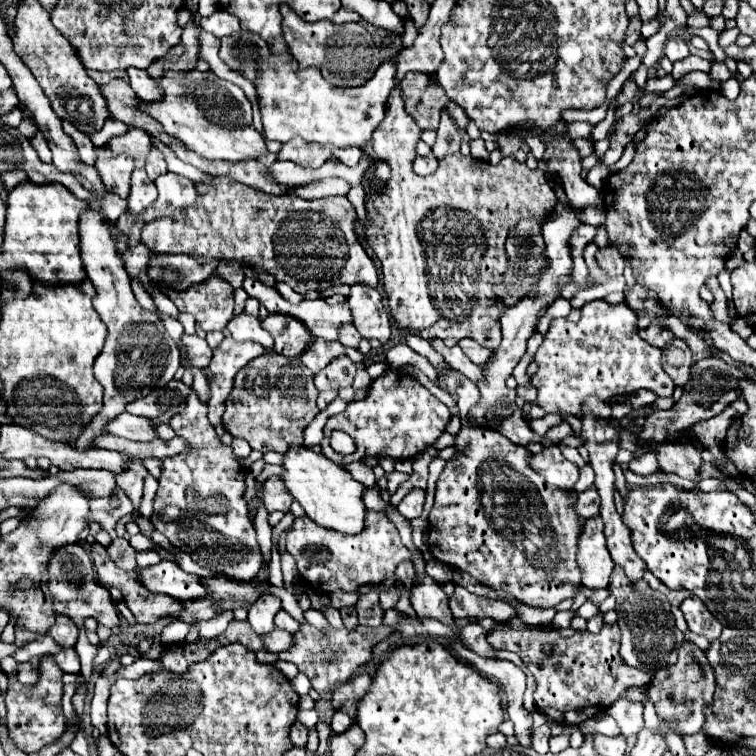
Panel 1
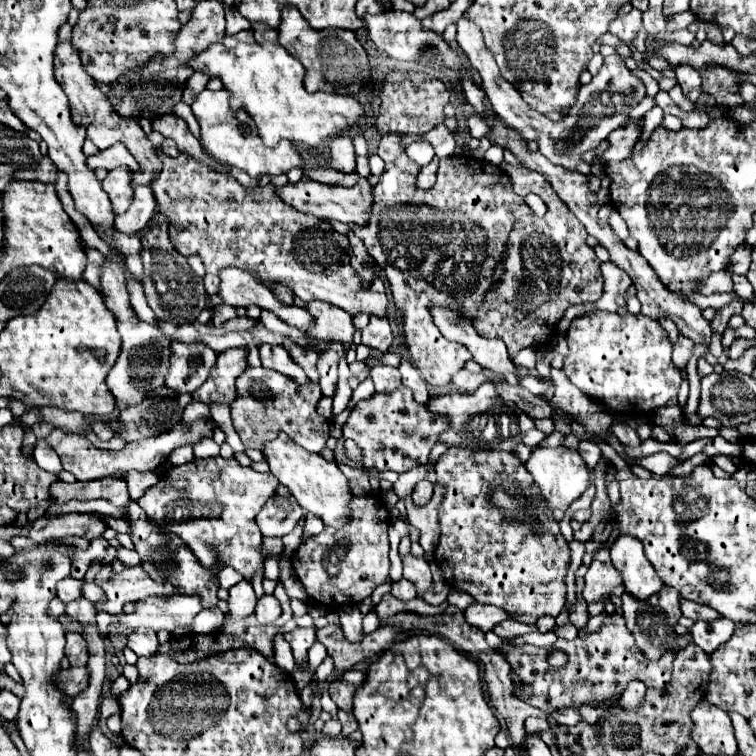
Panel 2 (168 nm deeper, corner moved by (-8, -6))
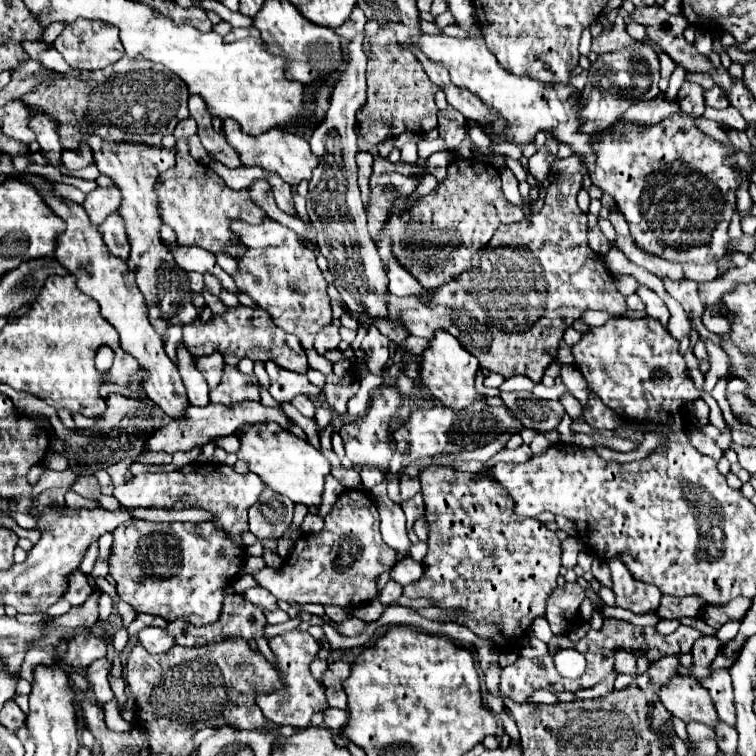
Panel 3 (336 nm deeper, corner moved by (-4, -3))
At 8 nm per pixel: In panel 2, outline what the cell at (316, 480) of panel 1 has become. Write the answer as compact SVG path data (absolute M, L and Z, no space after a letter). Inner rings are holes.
M281 433L273 441L267 441L261 453L263 453L265 461L269 463L269 469L277 477L277 481L287 487L287 491L297 499L297 503L305 511L319 515L323 519L323 523L329 527L337 529L337 527L345 525L349 501L353 495L351 495L345 475L333 461L325 461L321 455L305 451L293 439L289 439L285 433Z

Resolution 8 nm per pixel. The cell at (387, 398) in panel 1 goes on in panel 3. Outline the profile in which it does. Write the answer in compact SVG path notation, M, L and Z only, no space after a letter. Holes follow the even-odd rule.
M381 386L381 388L377 388L375 396L371 398L365 416L361 416L357 420L351 420L351 422L343 422L339 434L343 438L343 446L345 446L347 458L351 462L363 464L363 466L377 466L379 470L387 472L389 460L393 456L391 426L393 426L393 418L397 416L401 406L403 406L403 398L397 394L397 390L393 386Z

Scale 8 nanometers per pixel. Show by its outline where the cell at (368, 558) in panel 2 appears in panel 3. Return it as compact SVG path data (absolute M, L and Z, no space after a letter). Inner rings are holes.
M347 490L339 494L333 510L325 516L325 526L317 534L303 534L281 570L271 572L263 568L257 574L257 582L267 588L277 600L289 600L297 604L323 604L355 608L371 602L377 594L377 576L389 570L397 562L395 552L383 544L379 534L379 512L365 490Z

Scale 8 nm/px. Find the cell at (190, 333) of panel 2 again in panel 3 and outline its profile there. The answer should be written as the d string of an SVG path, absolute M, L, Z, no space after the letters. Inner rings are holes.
M237 306L237 308L229 308L229 312L225 312L223 316L213 316L213 320L209 324L195 320L193 324L183 326L183 340L185 340L187 350L195 358L213 354L219 350L225 358L225 364L231 364L231 366L235 366L243 356L247 356L251 360L261 360L261 362L273 360L281 368L301 372L301 374L305 374L309 368L305 350L299 344L299 340L295 340L295 336L291 336L291 334L283 332L279 326L275 326L271 316L267 316L267 312L263 312L263 308Z

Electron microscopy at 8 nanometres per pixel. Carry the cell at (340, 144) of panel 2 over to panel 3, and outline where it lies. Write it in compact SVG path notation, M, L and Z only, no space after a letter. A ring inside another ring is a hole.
M363 34L355 36L349 42L349 64L339 74L339 80L333 88L331 106L325 118L313 130L309 140L313 154L319 158L317 168L313 170L313 178L309 180L307 194L307 214L317 228L317 242L321 246L321 254L329 262L329 272L333 276L333 284L339 290L347 308L357 310L369 316L387 316L385 300L387 300L387 276L383 272L383 264L379 260L377 244L371 240L367 232L367 220L363 210L361 192L357 186L357 110L365 102L365 54L363 54Z

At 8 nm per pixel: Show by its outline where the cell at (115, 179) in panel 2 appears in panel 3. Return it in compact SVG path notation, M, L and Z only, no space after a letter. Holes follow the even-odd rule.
M97 186L93 192L87 194L83 208L87 210L89 218L93 224L101 224L111 212L115 212L119 208L121 200L119 200L119 188L115 186Z

